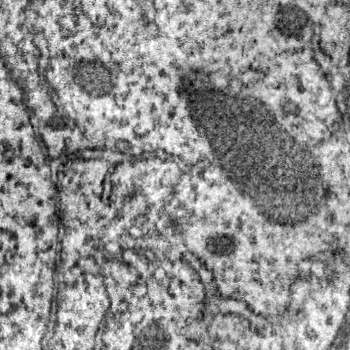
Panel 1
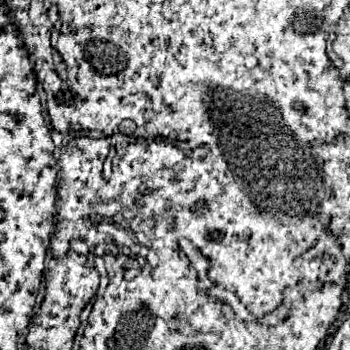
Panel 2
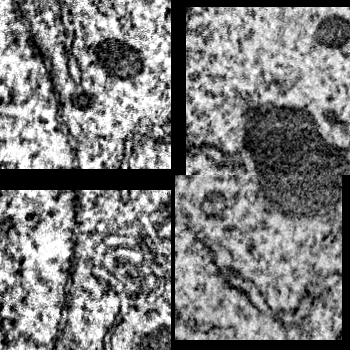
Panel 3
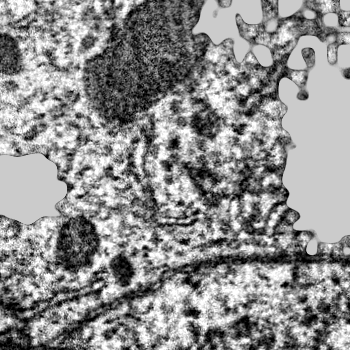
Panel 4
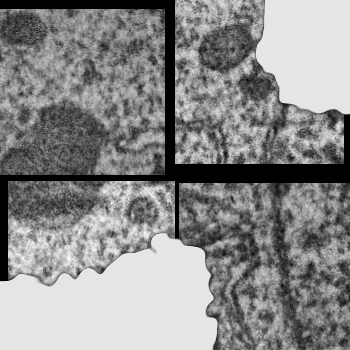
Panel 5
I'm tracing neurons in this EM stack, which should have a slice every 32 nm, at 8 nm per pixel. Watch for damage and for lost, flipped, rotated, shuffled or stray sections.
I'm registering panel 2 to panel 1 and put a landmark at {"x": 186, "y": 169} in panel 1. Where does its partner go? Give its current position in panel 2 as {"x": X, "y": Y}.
{"x": 187, "y": 157}

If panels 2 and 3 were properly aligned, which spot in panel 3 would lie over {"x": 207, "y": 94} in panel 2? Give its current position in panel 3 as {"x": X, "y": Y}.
{"x": 237, "y": 105}

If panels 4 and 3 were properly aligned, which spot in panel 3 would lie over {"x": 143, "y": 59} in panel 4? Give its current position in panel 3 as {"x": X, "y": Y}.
{"x": 305, "y": 170}

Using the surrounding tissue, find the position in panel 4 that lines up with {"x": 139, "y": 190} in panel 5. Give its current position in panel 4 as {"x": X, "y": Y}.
{"x": 183, "y": 123}

